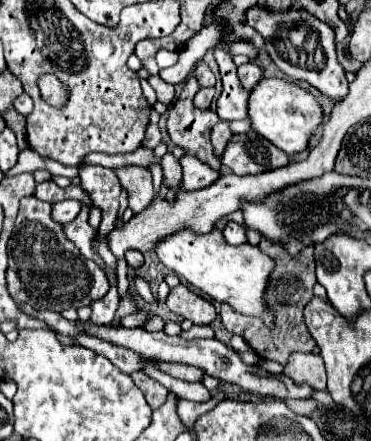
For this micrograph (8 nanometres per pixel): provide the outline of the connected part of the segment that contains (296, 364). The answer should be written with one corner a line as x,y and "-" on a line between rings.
292,354
284,366
284,374
296,384
308,384
314,390
326,390
326,372
320,356

